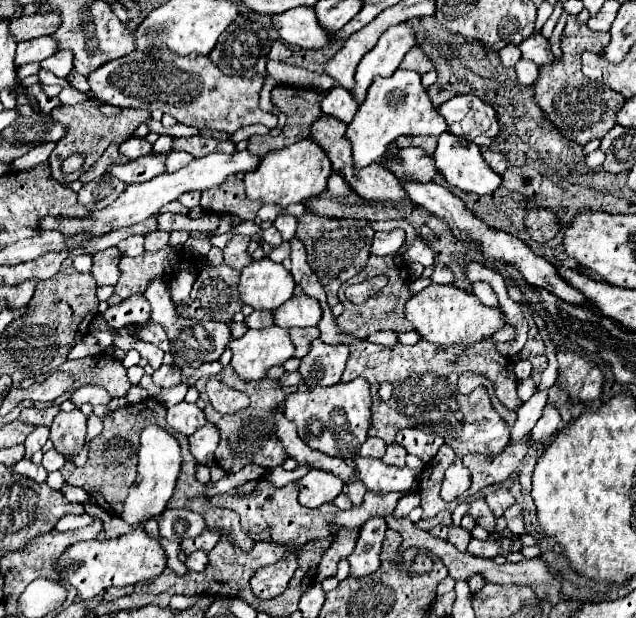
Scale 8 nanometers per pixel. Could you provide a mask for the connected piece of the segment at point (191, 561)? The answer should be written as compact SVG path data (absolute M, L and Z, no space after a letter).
M194 551L194 553L190 553L190 555L186 557L186 561L184 561L184 565L186 565L190 571L202 571L206 563L208 563L208 555L206 555L204 551Z

